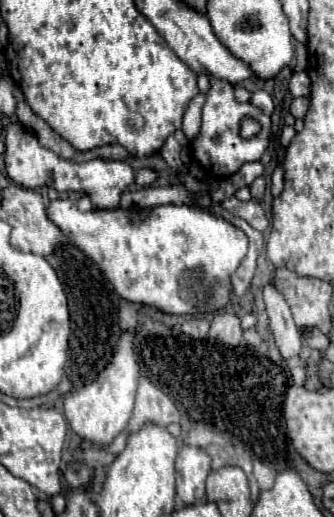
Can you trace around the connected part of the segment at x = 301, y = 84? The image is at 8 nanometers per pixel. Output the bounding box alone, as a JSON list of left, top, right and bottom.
[291,72,311,96]

